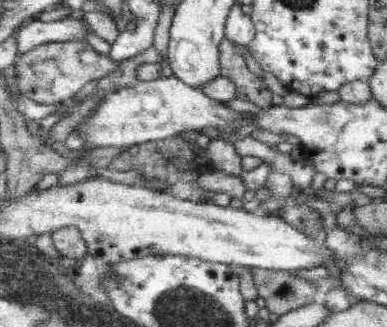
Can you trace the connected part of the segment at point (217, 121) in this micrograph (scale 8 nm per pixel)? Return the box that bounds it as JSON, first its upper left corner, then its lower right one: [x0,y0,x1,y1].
[74,76,243,149]

